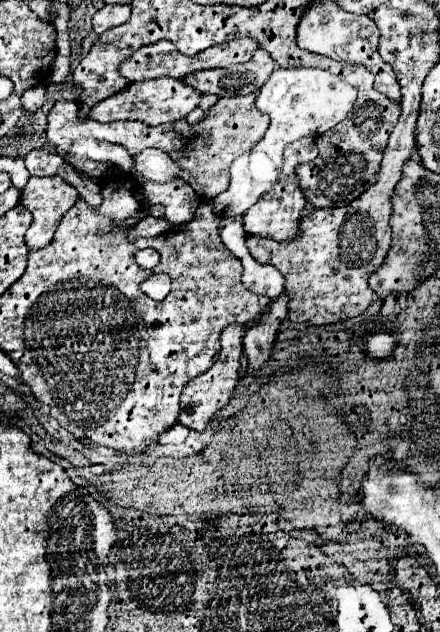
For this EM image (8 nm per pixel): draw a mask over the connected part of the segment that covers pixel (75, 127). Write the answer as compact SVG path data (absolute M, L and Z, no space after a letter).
M255 93L245 97L221 97L209 109L205 119L197 125L187 123L185 119L163 123L157 127L149 127L139 121L113 121L113 123L95 123L93 119L79 119L77 117L77 103L71 99L59 99L55 107L49 111L49 125L47 125L47 143L57 149L57 155L62 157L67 153L67 147L79 137L95 137L115 145L121 145L129 151L131 157L139 155L147 147L161 149L169 153L181 165L181 175L189 181L195 193L203 199L213 199L223 193L229 185L229 167L231 163L251 151L259 139L265 135L269 127L269 115L261 113L255 107Z

